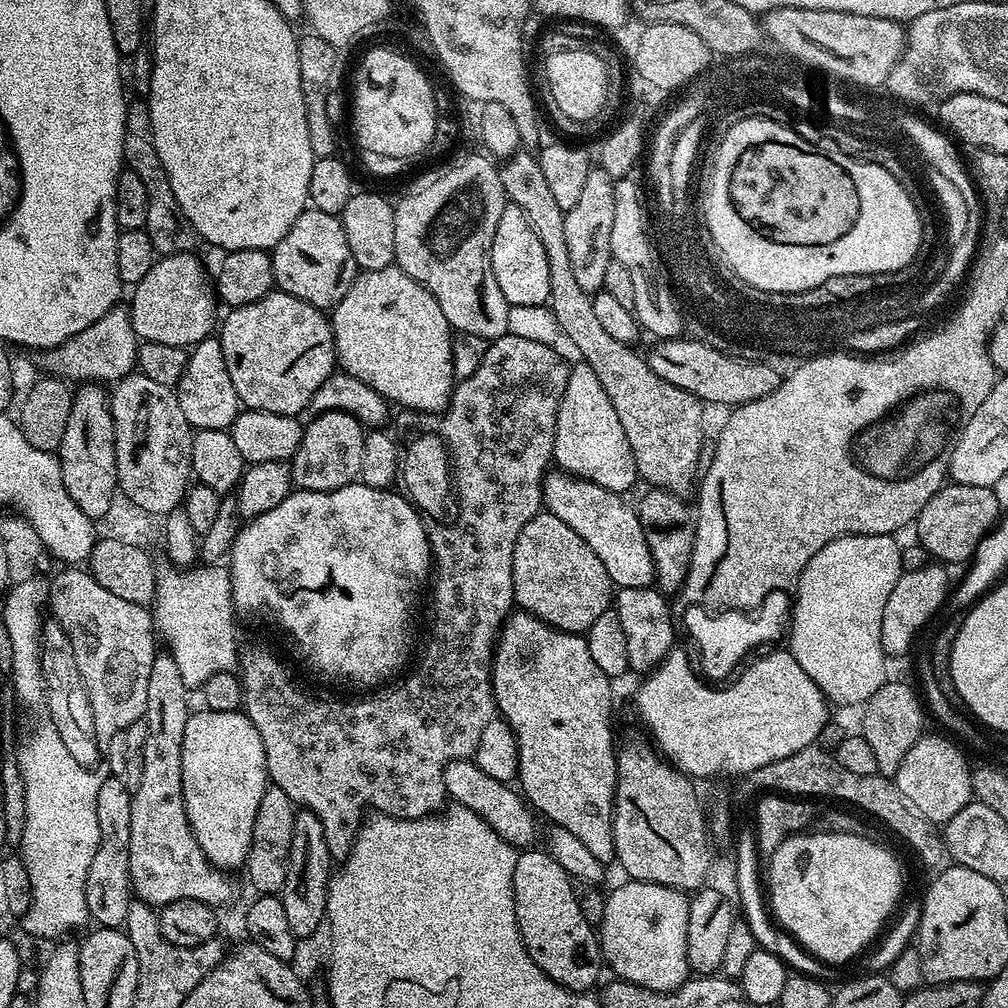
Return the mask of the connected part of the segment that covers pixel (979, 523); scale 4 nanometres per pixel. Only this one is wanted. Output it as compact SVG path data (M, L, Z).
M948 482L937 490L934 498L926 502L926 506L922 506L914 521L915 539L926 549L929 557L948 566L960 563L963 565L971 561L976 547L982 542L982 538L996 527L1001 516L1000 503L991 488Z

